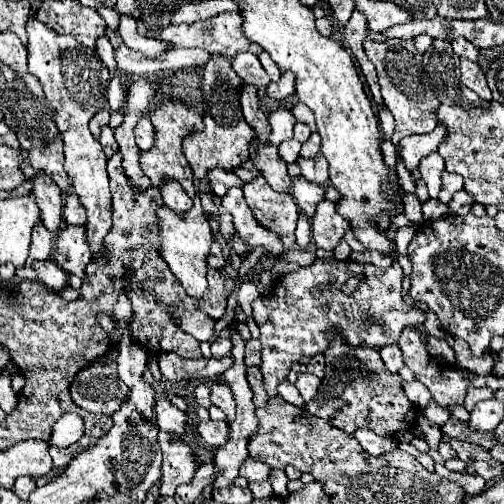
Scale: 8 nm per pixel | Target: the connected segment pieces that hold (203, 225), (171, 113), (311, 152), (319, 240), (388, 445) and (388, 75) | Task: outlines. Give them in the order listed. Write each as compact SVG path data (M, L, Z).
M196 196L192 208L184 214L176 214L168 206L160 206L158 218L160 218L160 224L158 224L158 228L160 228L160 246L158 246L160 258L168 264L170 272L178 278L178 282L184 286L188 296L202 298L202 294L208 288L206 256L208 256L208 248L212 244L212 228L204 216L200 198Z
M166 100L166 102L160 102L156 108L152 108L148 112L148 118L152 120L152 126L156 130L156 142L152 144L152 150L140 152L140 166L142 166L144 174L152 180L154 186L160 186L166 178L172 178L182 184L182 188L188 192L190 198L194 198L196 192L194 192L194 182L192 182L192 170L190 170L188 160L184 158L180 146L182 146L184 136L188 136L192 130L200 130L204 126L200 112L192 110L190 106L186 106L180 100Z
M314 132L314 134L308 138L308 142L302 144L300 158L312 158L312 156L316 156L318 152L320 152L320 134Z
M322 200L316 208L316 216L312 218L312 238L316 246L322 250L334 250L348 230L350 226L336 212L336 204Z
M360 428L360 430L356 430L352 436L354 436L354 438L358 440L358 444L360 444L368 454L372 454L372 456L388 454L388 452L392 452L392 450L398 446L396 440L392 440L392 438L382 438L382 436L374 434L374 432L368 430L368 428Z
M370 38L364 40L364 52L372 60L378 72L378 82L382 88L382 98L388 110L394 114L396 130L392 142L400 142L410 134L424 134L436 128L436 110L440 106L438 98L430 90L424 72L422 72L422 56L414 48L414 40L388 38L384 42L374 42Z

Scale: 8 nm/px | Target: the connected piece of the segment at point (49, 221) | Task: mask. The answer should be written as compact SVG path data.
M40 170L32 178L34 184L34 196L36 204L42 210L42 224L52 234L58 234L60 222L62 222L62 190L48 178L46 174L40 174Z

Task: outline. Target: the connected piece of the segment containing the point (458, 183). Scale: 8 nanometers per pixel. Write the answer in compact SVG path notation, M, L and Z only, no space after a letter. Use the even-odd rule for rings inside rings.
M444 170L442 174L442 190L448 194L454 194L458 190L462 190L462 178L458 174L452 174L448 170Z

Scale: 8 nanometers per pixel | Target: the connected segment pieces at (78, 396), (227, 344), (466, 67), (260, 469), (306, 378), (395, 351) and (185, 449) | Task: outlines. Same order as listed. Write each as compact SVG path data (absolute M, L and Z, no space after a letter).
M116 350L112 352L110 364L94 362L92 366L86 366L86 370L76 374L70 386L72 402L92 414L112 416L126 396L128 386L120 382L116 372Z
M216 338L212 342L212 356L214 358L224 358L230 354L230 350L232 350L232 342L228 338Z
M468 58L460 60L460 70L462 70L462 84L474 90L482 100L492 100L490 88L486 84L486 76L482 74L480 66L476 62L470 62Z
M248 458L244 462L244 466L240 466L240 476L252 480L268 480L270 474L270 466L266 466L264 462L256 462L254 458Z
M300 374L298 380L296 380L296 388L300 392L300 396L304 398L304 402L310 402L314 398L314 394L318 392L318 386L320 386L320 380L314 376L314 374Z
M396 344L384 346L380 350L380 356L382 356L382 360L384 360L384 364L386 364L386 368L390 372L398 372L402 368L402 352L400 352L400 348Z
M160 432L158 444L164 454L162 460L162 496L174 496L178 484L190 482L198 470L198 462L194 458L194 450L184 440L172 440L170 434Z

